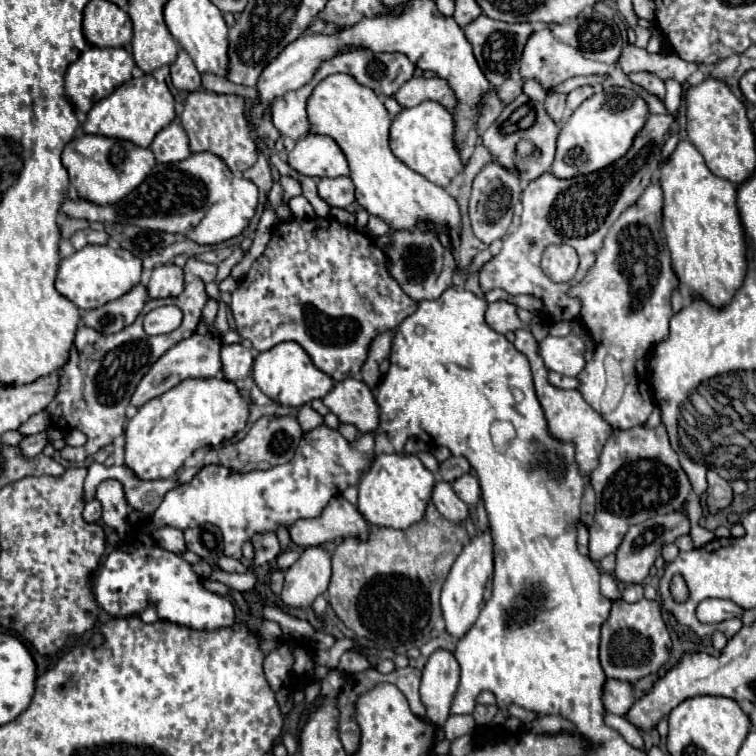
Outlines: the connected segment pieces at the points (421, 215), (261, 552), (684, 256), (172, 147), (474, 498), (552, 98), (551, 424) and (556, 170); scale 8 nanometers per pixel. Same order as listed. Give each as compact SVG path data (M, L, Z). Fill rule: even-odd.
M344 73L328 75L314 87L312 95L308 97L306 113L308 113L310 131L316 135L332 137L338 143L338 147L342 149L342 153L346 155L348 165L350 165L350 179L356 187L356 201L370 215L382 217L392 229L414 229L414 225L418 221L432 221L436 225L436 229L440 231L440 241L444 245L450 245L450 239L458 239L458 225L460 225L458 203L440 185L430 183L424 175L412 171L400 159L394 157L394 153L390 151L390 145L388 145L388 131L390 131L392 119L390 119L382 99L372 89L360 85L352 75L344 75ZM442 223L448 223L450 237L446 237L442 233Z
M266 533L266 537L258 537L258 541L252 541L252 545L256 547L254 565L264 565L266 559L276 559L276 555L280 551L278 539L274 533Z
M680 139L674 153L664 161L660 169L660 187L664 193L662 229L666 235L666 245L672 253L672 267L678 279L686 283L692 293L702 293L702 297L712 305L728 305L730 297L736 293L738 285L742 285L742 277L746 275L746 257L742 257L742 253L746 253L746 245L742 245L744 233L736 207L734 183L714 175L706 167L704 157L698 153L698 149L690 141Z
M178 123L166 125L158 135L154 137L150 151L154 153L158 163L176 163L190 155L188 147L188 135Z
M462 475L462 477L458 477L458 481L454 481L452 487L454 487L456 495L462 501L466 501L470 505L476 505L480 501L480 483L478 483L478 479L474 475Z
M548 95L544 101L544 109L556 123L560 123L566 115L566 95Z
M518 329L516 331L516 341L514 341L514 347L524 353L530 361L530 367L532 367L532 377L534 377L534 387L536 387L536 395L538 395L538 401L542 405L542 411L544 411L544 417L546 417L546 423L548 423L548 431L554 439L560 439L564 443L572 443L574 445L574 459L576 459L576 465L578 465L578 471L582 475L590 475L596 467L598 467L598 457L602 453L602 447L606 443L606 439L612 435L612 427L582 399L582 395L576 391L576 389L558 389L558 387L552 387L548 383L548 369L542 365L542 359L538 357L538 343L536 339L532 337L532 333L528 329Z
M608 87L602 93L592 95L562 125L556 143L556 159L552 165L552 173L556 177L570 179L578 173L594 173L618 161L618 157L622 157L630 149L636 133L646 123L646 117L648 105L632 89Z

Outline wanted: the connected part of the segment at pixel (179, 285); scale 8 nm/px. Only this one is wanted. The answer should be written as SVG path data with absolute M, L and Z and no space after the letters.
M178 265L156 267L152 277L150 277L150 283L146 285L146 289L148 289L148 297L152 297L152 299L180 295L182 289L184 289L182 269Z

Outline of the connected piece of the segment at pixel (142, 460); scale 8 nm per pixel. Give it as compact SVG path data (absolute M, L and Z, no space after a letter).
M186 379L148 401L126 425L124 465L138 479L168 479L204 445L220 445L244 429L250 401L226 379Z

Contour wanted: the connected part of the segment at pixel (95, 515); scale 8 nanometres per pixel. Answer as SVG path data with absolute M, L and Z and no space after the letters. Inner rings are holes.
M96 499L88 501L82 515L84 515L84 519L86 519L88 523L96 523L96 521L100 519L100 515L102 515L102 505L100 505L100 501L96 501Z

